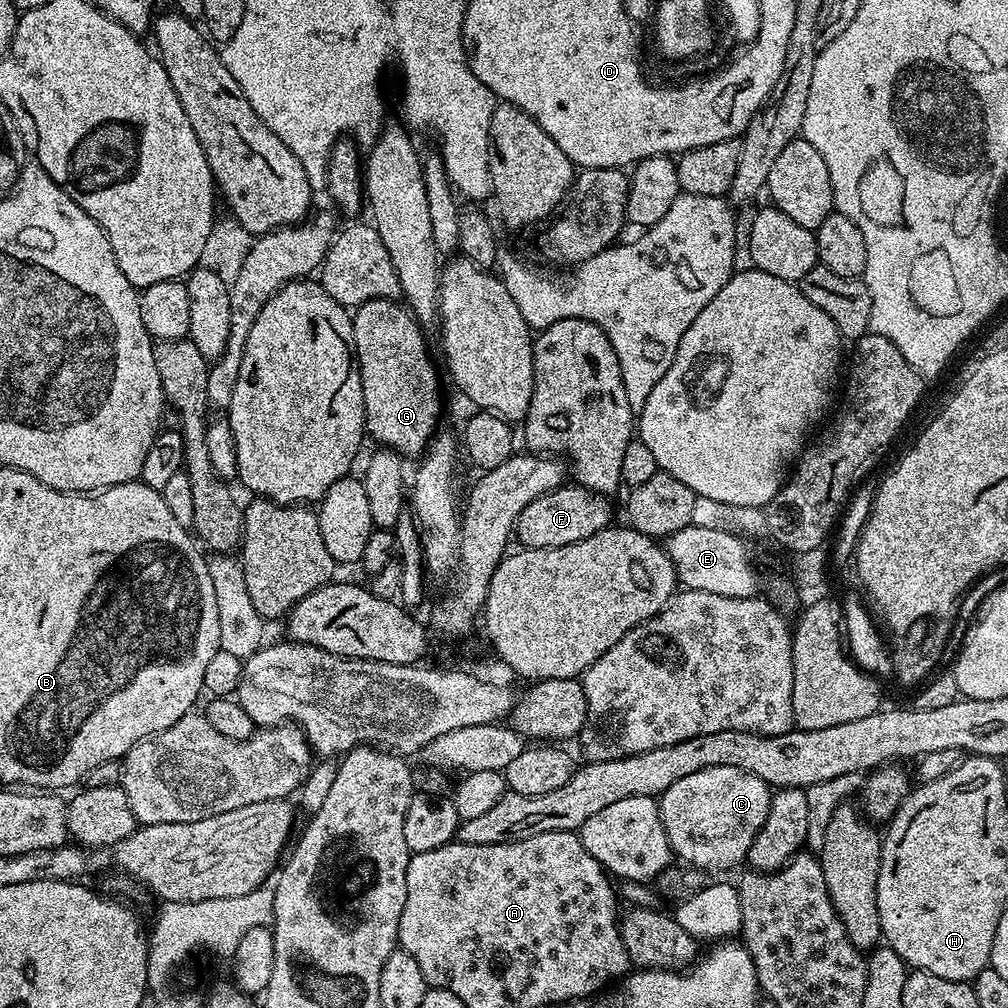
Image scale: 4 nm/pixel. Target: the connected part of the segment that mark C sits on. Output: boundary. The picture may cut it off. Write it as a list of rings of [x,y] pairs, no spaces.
[[[710,766],[706,770],[698,770],[698,774],[689,774],[687,778],[678,778],[670,790],[660,797],[660,817],[668,835],[673,853],[685,860],[685,865],[696,870],[708,868],[732,868],[735,864],[744,864],[748,851],[762,826],[768,820],[772,809],[773,789],[762,778],[754,774],[746,774],[734,766]]]

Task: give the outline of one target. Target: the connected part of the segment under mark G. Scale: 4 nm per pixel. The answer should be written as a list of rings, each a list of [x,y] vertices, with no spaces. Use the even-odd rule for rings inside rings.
[[[371,300],[360,305],[351,313],[352,329],[354,330],[354,346],[356,347],[356,360],[360,364],[360,377],[362,378],[362,398],[364,399],[364,426],[369,437],[372,436],[377,441],[377,445],[391,448],[393,452],[401,457],[419,457],[427,449],[437,435],[438,427],[436,423],[440,420],[440,376],[436,373],[436,364],[432,361],[432,356],[428,353],[428,344],[424,341],[425,329],[421,327],[415,316],[408,311],[403,303],[394,300]]]

